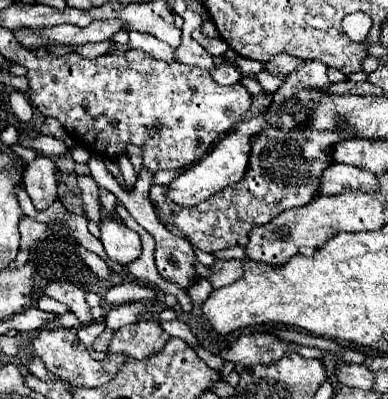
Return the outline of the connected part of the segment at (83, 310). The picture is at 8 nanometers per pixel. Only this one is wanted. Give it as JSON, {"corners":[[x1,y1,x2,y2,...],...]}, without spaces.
{"corners":[[59,278,59,280,47,280,45,286,43,286,43,292,49,298,55,298,55,300,67,304,69,310,79,316,81,324,89,324,93,320,91,312,89,312,91,308,85,302,85,290,79,284,67,282,63,278]]}

